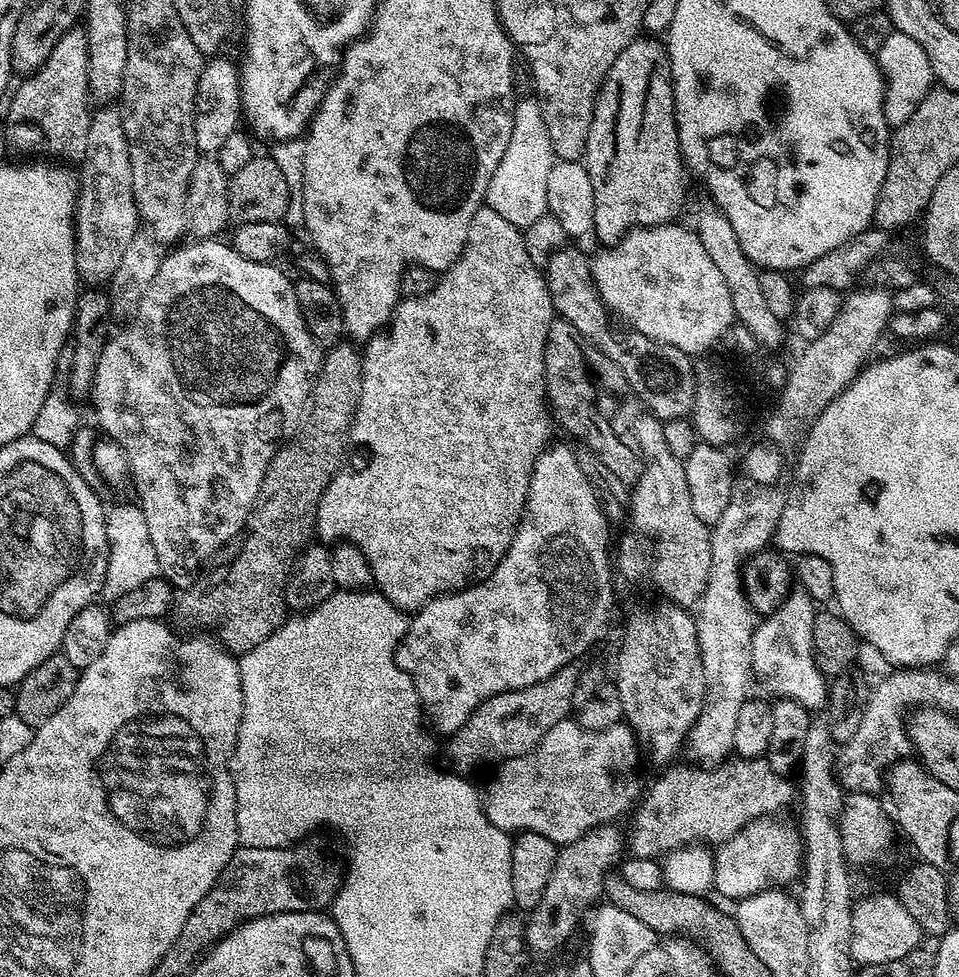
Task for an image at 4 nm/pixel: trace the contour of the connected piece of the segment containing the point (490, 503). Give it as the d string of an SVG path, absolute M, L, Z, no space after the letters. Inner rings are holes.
M480 207L474 218L470 218L470 234L466 234L466 246L462 254L437 279L436 284L438 292L428 302L428 332L412 332L412 336L402 336L402 346L390 346L386 352L376 352L370 347L370 354L362 354L362 394L358 410L352 415L350 440L368 457L357 468L341 467L326 486L316 511L314 529L321 541L347 542L358 546L372 572L371 583L390 603L405 610L418 610L436 596L458 592L469 584L485 580L496 569L498 562L502 562L502 558L510 550L512 539L516 536L516 527L524 516L534 466L553 439L554 420L550 415L544 386L544 351L554 319L552 299L541 265L530 262L530 254L526 254L521 229L510 226L510 222L506 222L502 214L494 214L492 208Z

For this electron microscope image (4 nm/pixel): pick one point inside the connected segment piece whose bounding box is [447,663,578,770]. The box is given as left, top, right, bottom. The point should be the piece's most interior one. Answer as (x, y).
(505, 726)

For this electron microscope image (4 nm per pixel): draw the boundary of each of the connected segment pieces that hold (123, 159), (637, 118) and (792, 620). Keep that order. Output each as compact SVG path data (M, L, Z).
M104 108L93 115L86 138L86 154L79 161L76 197L76 271L88 286L109 283L122 262L122 254L141 227L136 213L134 186L130 174L130 150L124 133L124 117L119 111Z
M637 38L614 58L614 66L606 74L604 84L596 96L596 102L592 106L592 121L590 122L590 134L586 138L582 163L586 173L586 184L590 189L590 224L596 227L596 236L601 240L601 245L611 246L622 239L634 228L652 228L656 224L671 224L677 219L676 215L684 208L684 176L686 177L686 165L684 157L680 155L680 139L676 129L676 107L674 106L674 94L672 93L672 68L668 65L668 50L663 43L656 40L644 40Z
M796 590L784 600L783 606L763 617L752 634L753 677L759 683L761 680L773 692L773 697L793 700L809 710L827 705L830 687L816 654L817 615L814 601L803 590Z

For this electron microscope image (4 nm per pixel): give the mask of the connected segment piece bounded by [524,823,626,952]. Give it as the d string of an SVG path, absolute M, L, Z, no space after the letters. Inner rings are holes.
M611 823L592 828L582 838L563 845L557 851L550 882L538 906L531 908L526 916L524 942L531 951L532 948L536 952L554 951L571 936L580 915L601 899L604 880L621 863L626 852L625 833L623 836L616 827L615 823Z

